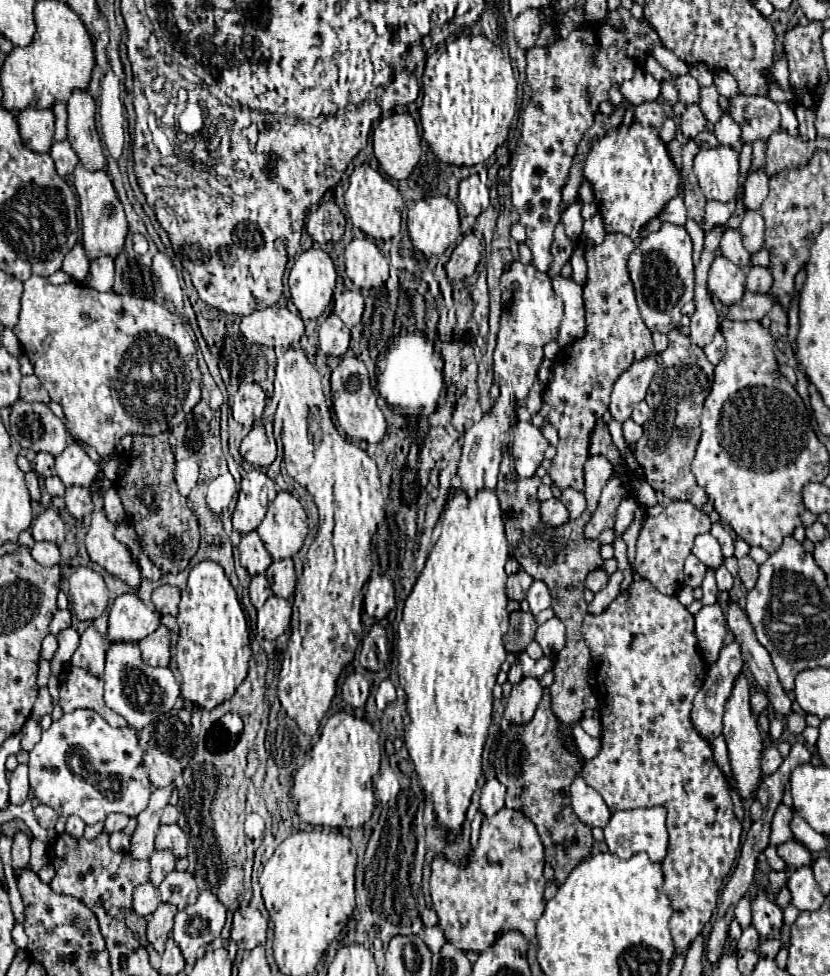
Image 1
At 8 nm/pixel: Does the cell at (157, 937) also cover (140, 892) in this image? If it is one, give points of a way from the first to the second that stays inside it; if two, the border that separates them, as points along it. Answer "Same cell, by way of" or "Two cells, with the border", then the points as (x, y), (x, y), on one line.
Two cells, with the border (148, 920), (151, 917), (151, 914), (153, 914), (153, 912), (155, 912), (155, 910), (160, 906), (161, 902)

